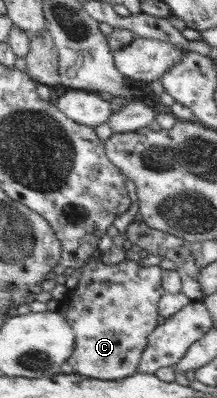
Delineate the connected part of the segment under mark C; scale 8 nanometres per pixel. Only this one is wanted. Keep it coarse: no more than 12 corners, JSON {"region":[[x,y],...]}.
{"region":[[85,265],[69,306],[68,361],[135,375],[159,327],[164,269]]}

